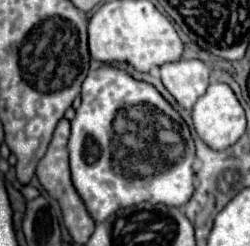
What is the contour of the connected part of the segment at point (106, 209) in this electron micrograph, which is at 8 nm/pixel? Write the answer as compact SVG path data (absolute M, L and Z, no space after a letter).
M102 65L100 69L92 69L88 73L88 77L84 79L84 83L82 83L82 105L76 109L76 117L72 121L72 135L70 135L70 141L68 141L68 153L70 153L70 173L72 173L74 189L82 197L90 217L96 223L108 219L112 213L116 213L116 211L120 211L124 207L130 207L130 205L136 205L136 203L142 203L142 201L156 203L156 205L162 203L162 205L168 205L168 207L180 207L180 205L188 203L192 193L194 193L194 169L192 169L192 163L194 163L194 139L190 135L188 125L184 123L180 113L158 93L158 89L154 85L150 85L146 81L136 81L126 71L112 69L112 65Z

